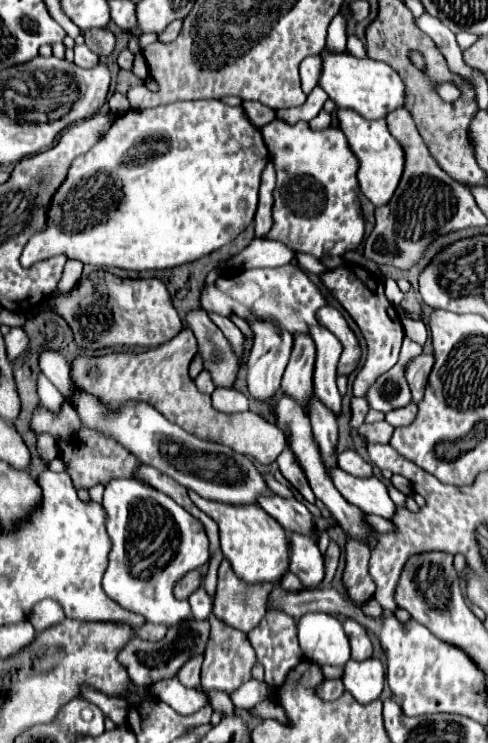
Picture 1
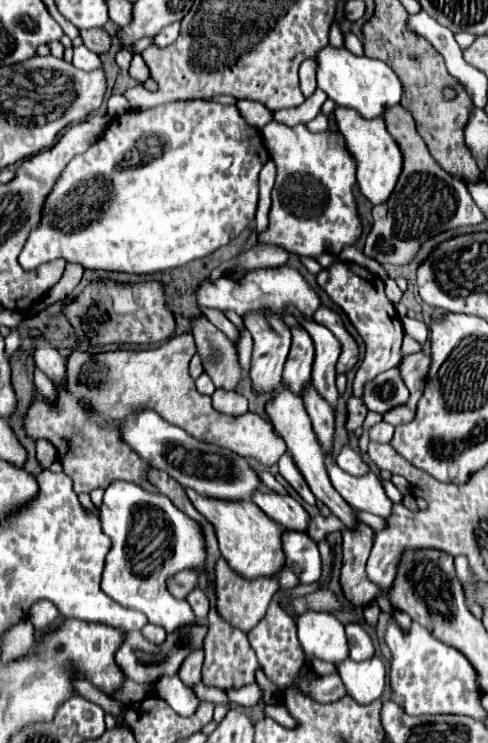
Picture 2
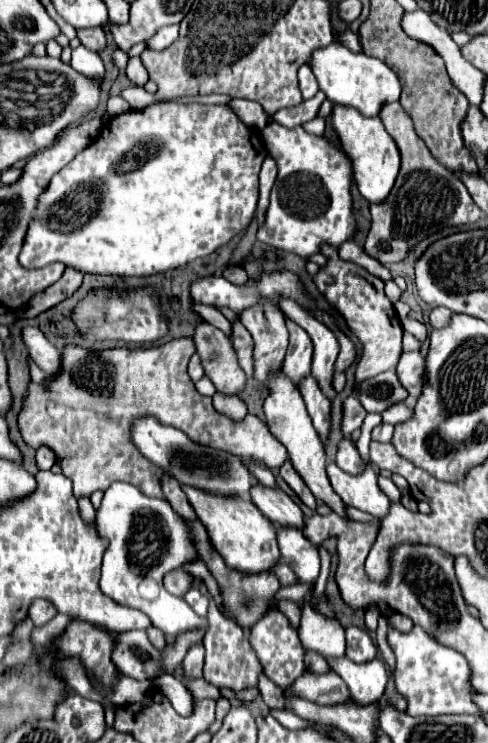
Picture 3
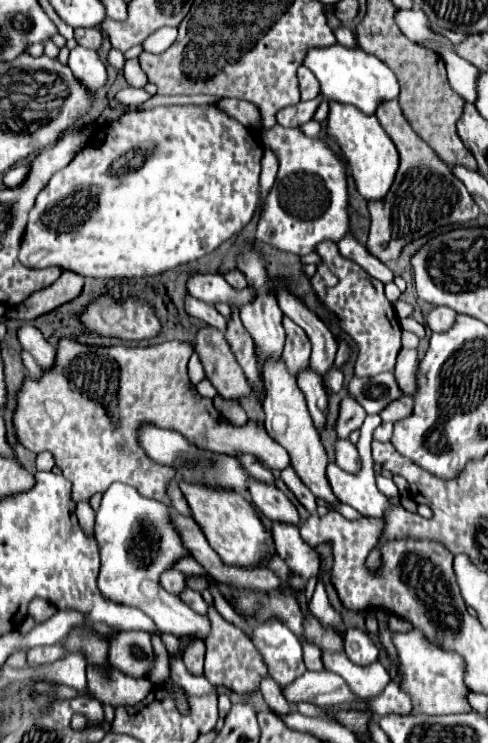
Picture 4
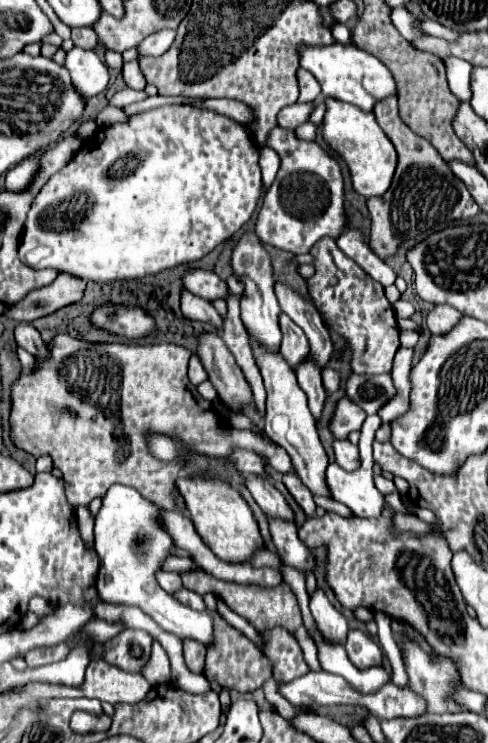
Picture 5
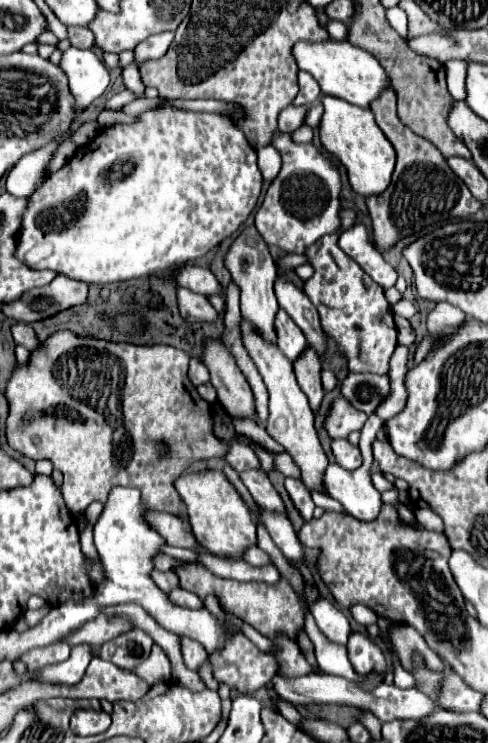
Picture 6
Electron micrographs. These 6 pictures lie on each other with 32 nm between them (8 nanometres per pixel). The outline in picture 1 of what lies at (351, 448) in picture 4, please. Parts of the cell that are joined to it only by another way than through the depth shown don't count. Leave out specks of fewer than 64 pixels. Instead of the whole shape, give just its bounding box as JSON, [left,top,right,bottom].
[338,450,372,476]

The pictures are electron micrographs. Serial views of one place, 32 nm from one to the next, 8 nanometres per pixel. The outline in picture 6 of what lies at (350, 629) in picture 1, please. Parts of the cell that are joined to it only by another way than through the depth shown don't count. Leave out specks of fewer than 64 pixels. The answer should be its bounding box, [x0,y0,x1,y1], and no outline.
[346,632,386,676]

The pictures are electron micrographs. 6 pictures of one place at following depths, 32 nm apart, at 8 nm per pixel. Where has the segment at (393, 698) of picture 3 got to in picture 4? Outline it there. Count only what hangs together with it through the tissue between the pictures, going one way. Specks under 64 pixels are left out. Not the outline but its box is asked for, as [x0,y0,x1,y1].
[366,680,414,716]

